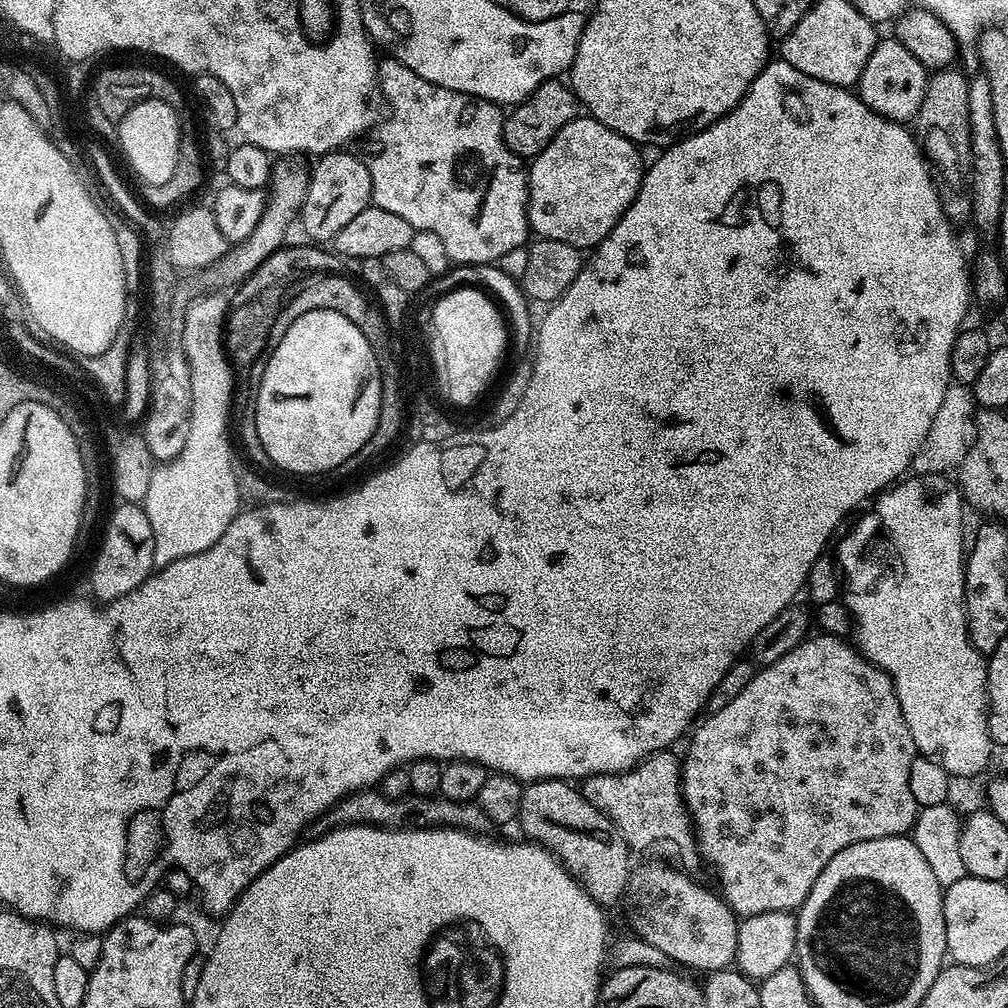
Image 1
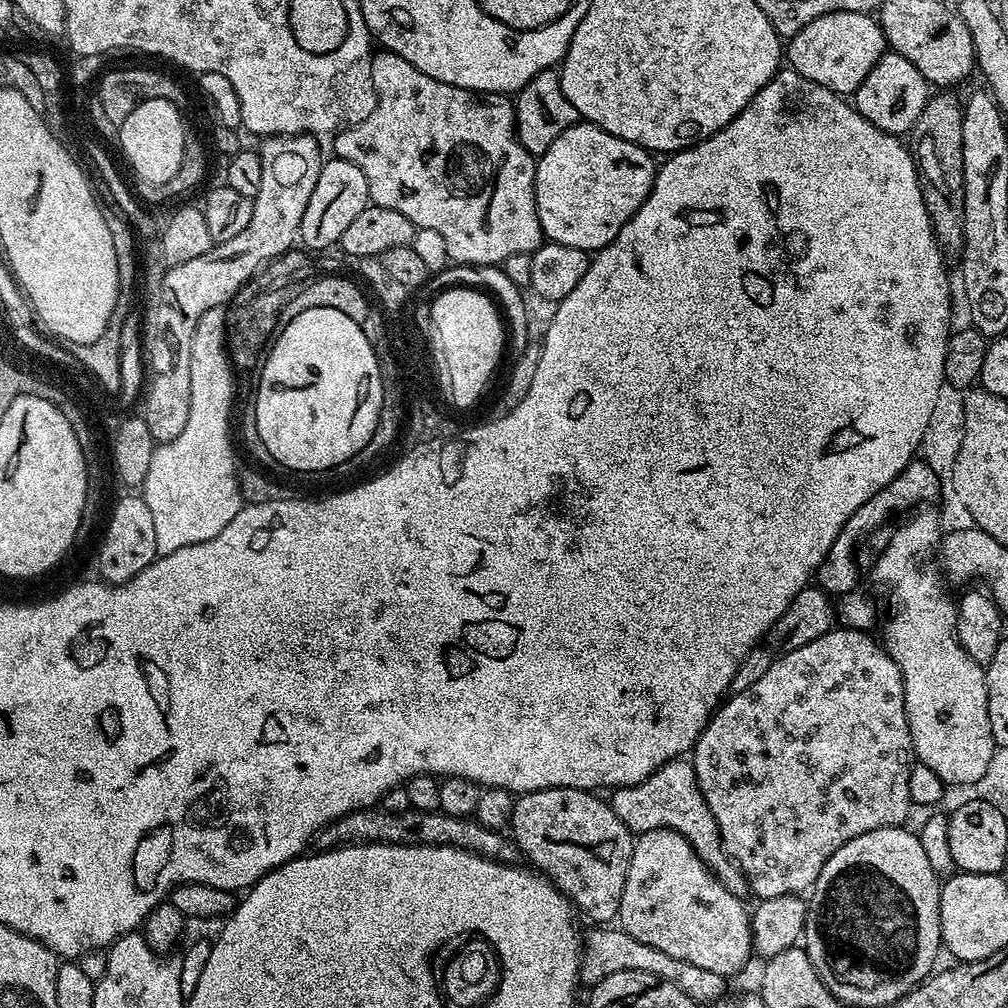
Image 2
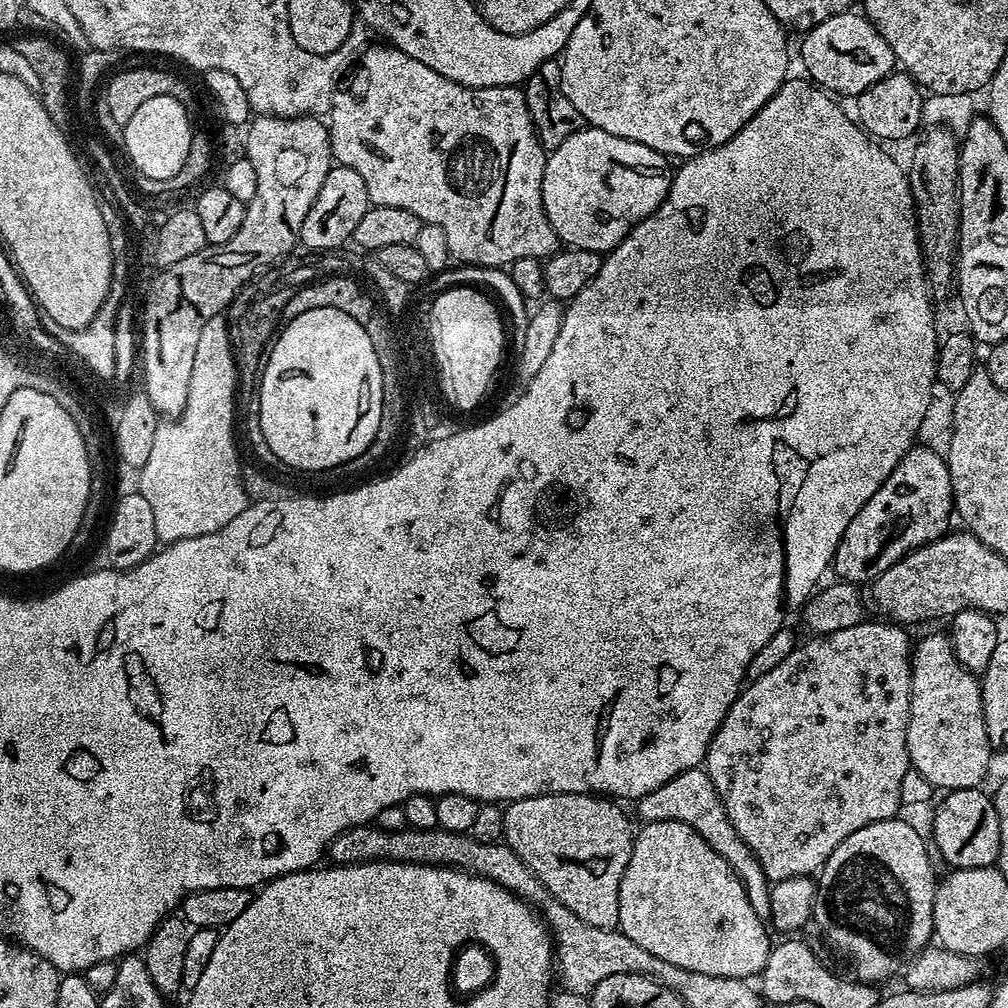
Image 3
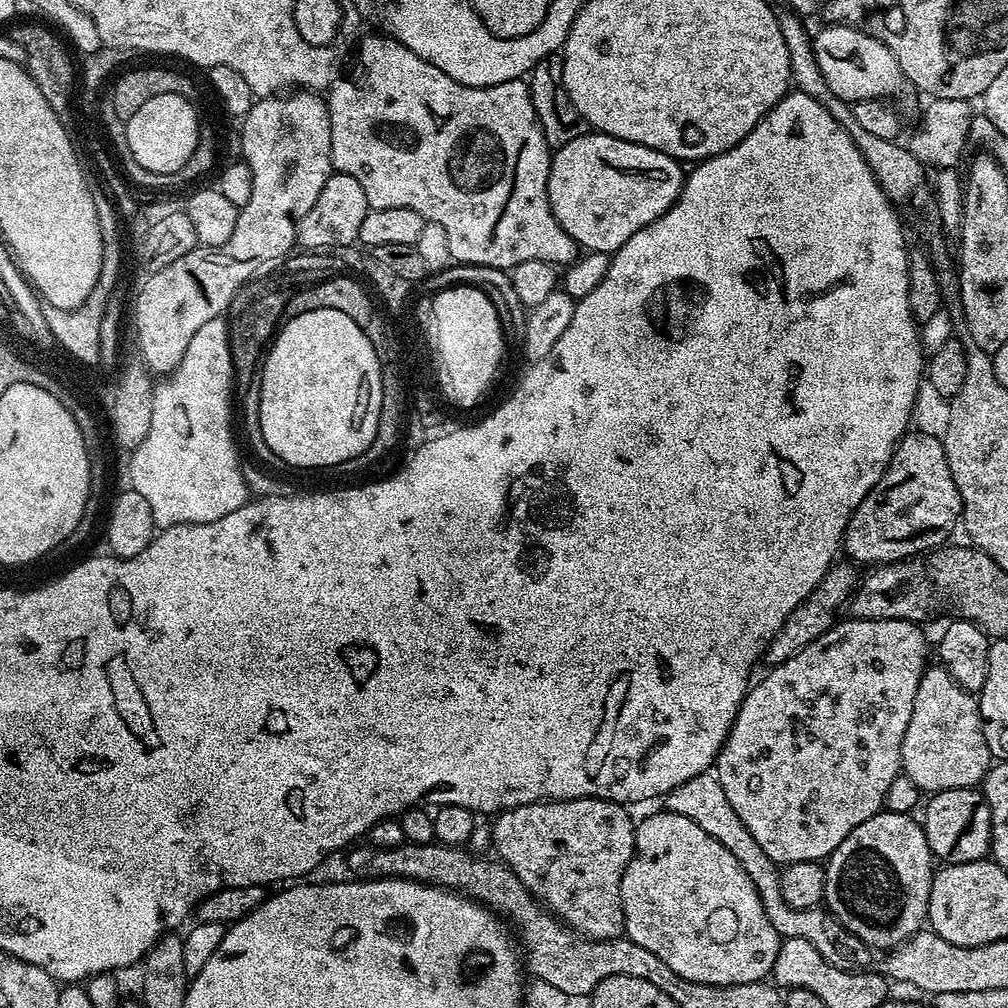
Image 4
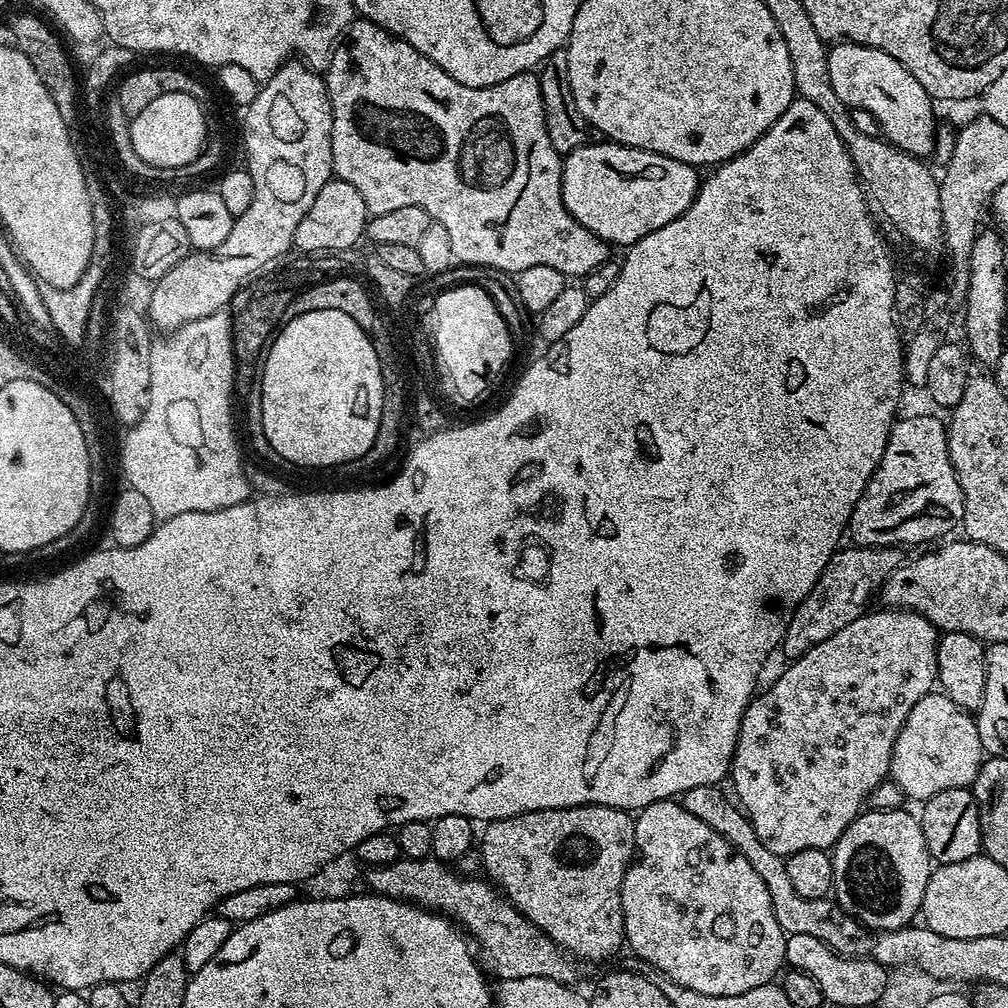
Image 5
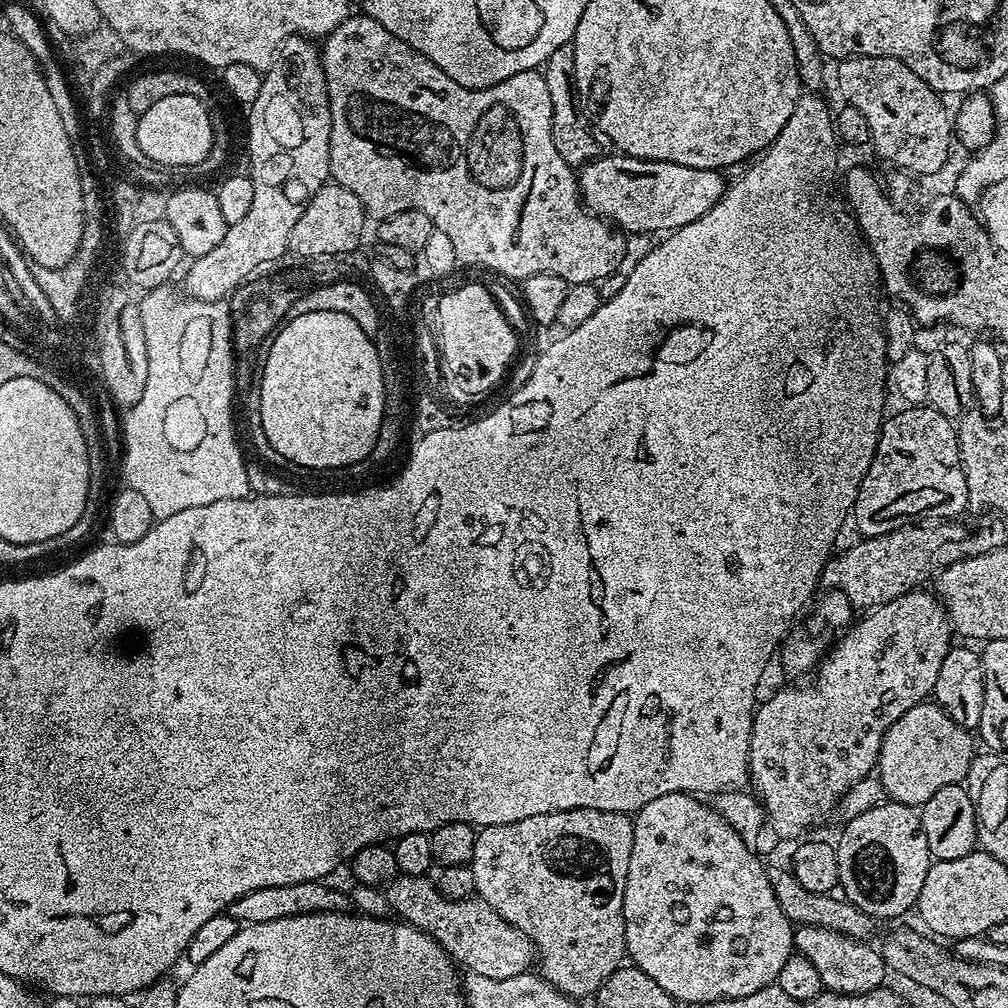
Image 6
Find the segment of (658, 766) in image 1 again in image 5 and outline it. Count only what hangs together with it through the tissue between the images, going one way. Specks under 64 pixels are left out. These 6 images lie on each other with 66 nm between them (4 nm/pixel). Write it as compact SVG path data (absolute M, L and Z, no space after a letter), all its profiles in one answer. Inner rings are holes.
M715 784L706 786L694 786L694 790L686 790L682 793L682 803L694 818L702 818L706 826L712 830L718 830L726 842L730 842L736 848L737 852L754 866L754 871L762 882L766 882L766 890L770 890L770 902L774 908L774 918L778 918L778 926L788 935L811 934L818 938L830 950L834 950L840 956L855 956L857 958L871 958L878 942L878 935L875 931L864 927L860 921L855 920L842 906L837 904L832 898L802 898L790 886L790 878L786 875L785 857L774 854L774 850L766 850L762 846L762 838L754 830L754 826L748 821L743 811L730 799L729 793L723 792L723 787ZM728 796L729 800L728 801ZM732 804L733 805L732 805Z

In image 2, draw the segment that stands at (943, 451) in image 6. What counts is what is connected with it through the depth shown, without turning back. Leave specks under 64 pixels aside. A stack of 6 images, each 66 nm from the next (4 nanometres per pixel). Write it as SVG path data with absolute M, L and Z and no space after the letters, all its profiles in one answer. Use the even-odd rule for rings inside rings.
M913 462L906 466L906 470L902 470L902 474L898 474L898 478L894 478L894 482L890 482L890 486L886 486L881 492L874 494L874 498L870 498L870 502L858 506L858 510L849 518L846 526L842 526L834 546L830 546L828 557L816 567L814 580L818 587L833 598L839 598L847 592L857 591L856 579L860 576L860 568L856 565L856 547L859 546L860 539L870 535L875 528L882 527L884 520L890 519L895 512L905 511L904 513L907 513L917 506L931 505L928 503L940 492L940 482L942 482L941 477L930 465Z

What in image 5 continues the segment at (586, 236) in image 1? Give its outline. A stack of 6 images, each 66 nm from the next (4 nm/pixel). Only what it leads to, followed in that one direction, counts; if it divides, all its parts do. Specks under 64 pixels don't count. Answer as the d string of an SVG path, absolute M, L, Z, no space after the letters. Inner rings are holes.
M589 142L578 150L567 153L560 170L560 193L566 210L599 240L605 240L610 246L634 245L646 234L666 226L666 222L674 222L674 218L681 216L694 202L702 176L701 173L696 173L699 171L693 165L666 158L662 154L627 148L624 144L600 143L604 144Z

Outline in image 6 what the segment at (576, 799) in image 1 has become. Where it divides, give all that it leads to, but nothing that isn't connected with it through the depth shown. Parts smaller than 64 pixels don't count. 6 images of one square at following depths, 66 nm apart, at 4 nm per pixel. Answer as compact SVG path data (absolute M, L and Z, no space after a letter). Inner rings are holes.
M589 808L574 810L558 810L546 814L534 814L534 818L522 818L518 822L506 822L498 826L480 828L474 842L474 858L471 862L475 895L485 900L493 910L510 926L522 930L526 938L532 940L538 957L538 972L550 986L554 986L562 994L573 998L580 996L595 997L597 990L625 963L628 947L626 946L626 930L624 929L624 891L626 890L626 870L630 866L630 854L634 846L633 817L627 812L603 812Z

